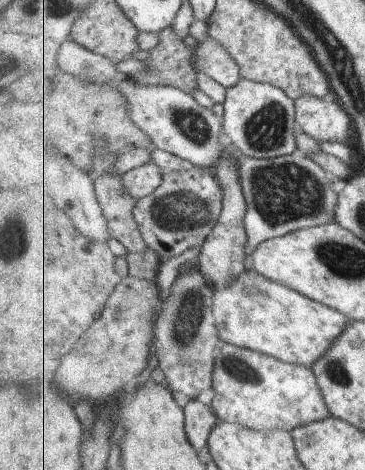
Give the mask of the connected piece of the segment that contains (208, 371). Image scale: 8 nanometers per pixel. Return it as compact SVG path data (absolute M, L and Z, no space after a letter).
M199 260L190 268L190 271L177 274L171 285L169 295L163 310L160 312L155 330L155 350L159 359L159 367L165 374L167 386L172 391L180 391L181 394L191 399L201 399L212 406L214 399L213 375L217 364L219 349L223 346L217 318L213 317L213 310L208 305L215 296L214 287L208 282L204 272L201 270Z

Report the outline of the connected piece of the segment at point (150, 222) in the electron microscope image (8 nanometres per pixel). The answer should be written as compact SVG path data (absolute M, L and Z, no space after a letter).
M193 168L172 172L164 176L161 186L143 197L134 211L137 228L142 232L147 246L154 248L161 262L185 254L193 246L203 246L221 216L224 190L216 172Z

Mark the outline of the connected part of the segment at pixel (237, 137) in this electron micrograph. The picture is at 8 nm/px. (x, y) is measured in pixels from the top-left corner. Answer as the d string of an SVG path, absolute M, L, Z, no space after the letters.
M246 78L241 80L231 88L226 89L224 108L224 139L242 155L256 159L274 159L292 155L296 152L295 134L298 130L296 121L296 106L294 100L281 90L280 87L269 83L252 81Z

